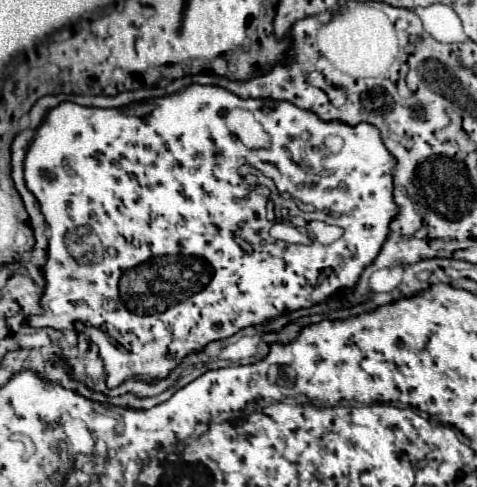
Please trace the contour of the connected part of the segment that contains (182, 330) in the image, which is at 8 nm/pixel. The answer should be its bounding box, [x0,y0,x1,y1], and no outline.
[24,84,398,388]

